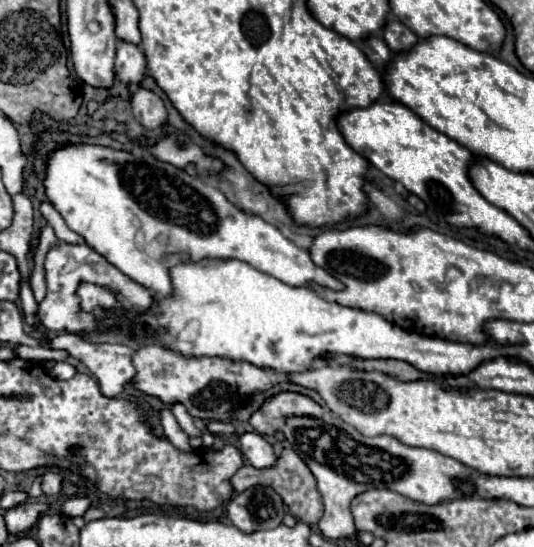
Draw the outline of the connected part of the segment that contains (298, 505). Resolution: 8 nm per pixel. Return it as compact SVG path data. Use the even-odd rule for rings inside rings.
M282 449L282 453L276 457L276 465L272 465L272 469L256 469L252 465L242 465L234 477L232 477L232 489L236 493L242 493L244 489L252 487L252 485L272 485L284 499L284 503L288 505L290 513L298 519L304 521L308 525L314 525L320 521L324 505L322 505L322 497L316 489L316 481L310 473L310 469L306 467L306 463L292 451L292 449Z

